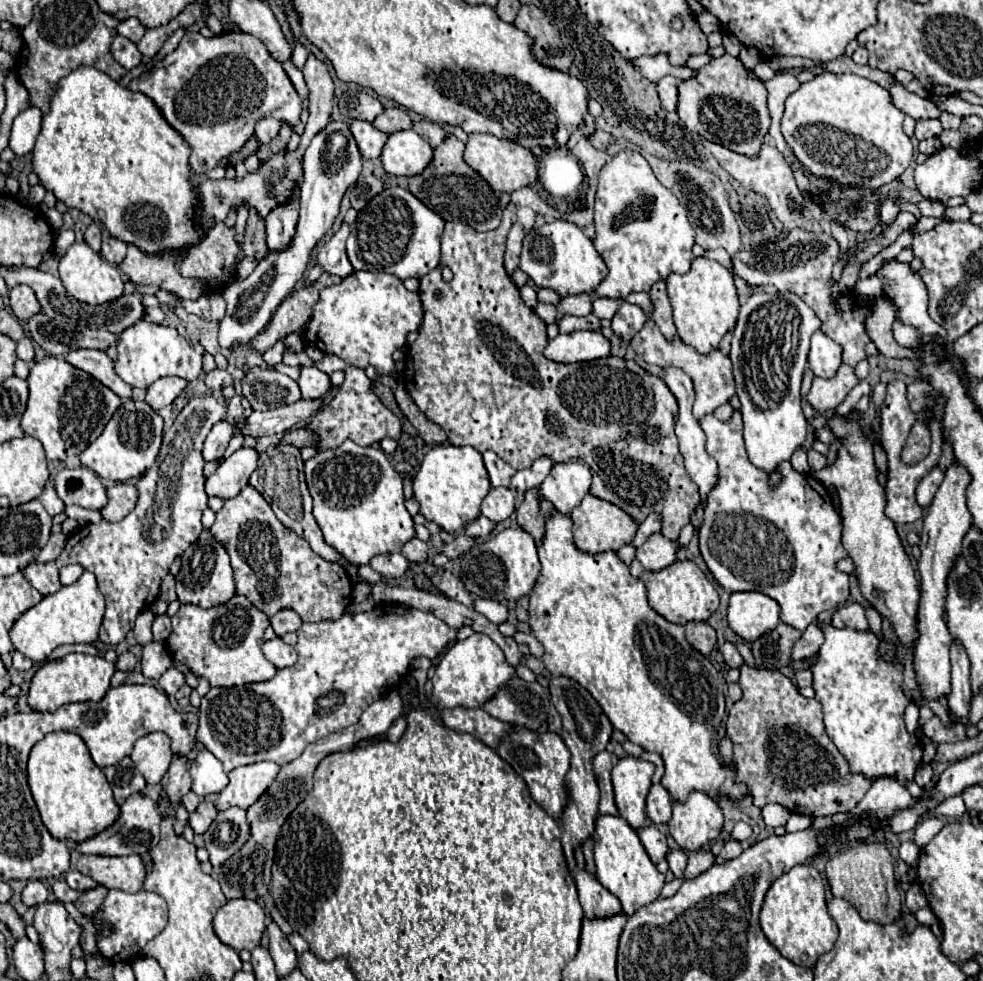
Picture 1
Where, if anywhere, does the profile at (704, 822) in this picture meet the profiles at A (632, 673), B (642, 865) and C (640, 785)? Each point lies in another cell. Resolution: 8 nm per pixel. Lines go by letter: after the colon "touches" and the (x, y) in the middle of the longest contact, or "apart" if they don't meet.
A: touches (700, 791)
B: apart
C: apart

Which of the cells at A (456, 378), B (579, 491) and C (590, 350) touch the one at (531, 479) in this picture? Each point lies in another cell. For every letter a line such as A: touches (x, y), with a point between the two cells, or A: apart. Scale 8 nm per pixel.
A: touches (535, 459)
B: touches (546, 476)
C: apart

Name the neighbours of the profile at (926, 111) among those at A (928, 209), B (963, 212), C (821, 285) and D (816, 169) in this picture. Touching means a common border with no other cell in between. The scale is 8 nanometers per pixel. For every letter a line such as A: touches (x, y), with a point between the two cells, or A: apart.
A: apart
B: apart
C: apart
D: touches (894, 105)

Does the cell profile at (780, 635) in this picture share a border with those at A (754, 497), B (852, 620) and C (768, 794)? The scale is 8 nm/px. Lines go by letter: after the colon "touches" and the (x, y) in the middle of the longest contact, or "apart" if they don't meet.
A: touches (791, 625)
B: apart
C: touches (768, 668)

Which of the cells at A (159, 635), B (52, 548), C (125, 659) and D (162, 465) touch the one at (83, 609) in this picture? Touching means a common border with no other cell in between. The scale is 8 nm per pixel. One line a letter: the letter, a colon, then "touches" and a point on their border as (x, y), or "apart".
A: apart
B: apart
C: apart
D: touches (104, 600)

